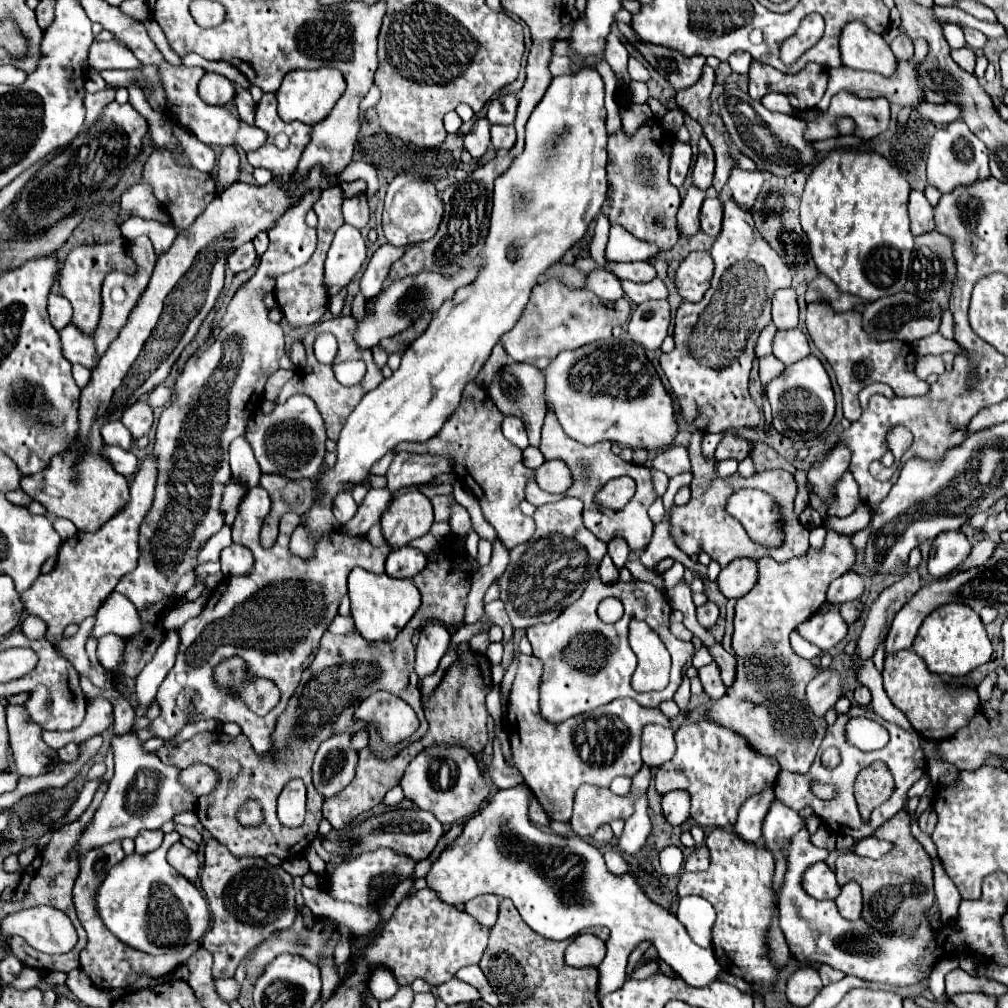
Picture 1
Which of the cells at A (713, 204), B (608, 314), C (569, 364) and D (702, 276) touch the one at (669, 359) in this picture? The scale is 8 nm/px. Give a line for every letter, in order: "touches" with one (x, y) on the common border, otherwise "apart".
A: touches (722, 214)
B: apart
C: touches (675, 404)
D: touches (709, 283)

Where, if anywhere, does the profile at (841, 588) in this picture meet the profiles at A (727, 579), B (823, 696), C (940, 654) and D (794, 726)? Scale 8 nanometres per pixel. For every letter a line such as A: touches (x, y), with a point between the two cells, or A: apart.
A: apart
B: apart
C: apart
D: touches (835, 579)

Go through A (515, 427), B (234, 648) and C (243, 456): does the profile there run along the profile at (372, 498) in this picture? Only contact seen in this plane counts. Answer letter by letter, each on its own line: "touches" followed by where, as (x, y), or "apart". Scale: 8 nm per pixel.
A: apart
B: touches (349, 533)
C: apart

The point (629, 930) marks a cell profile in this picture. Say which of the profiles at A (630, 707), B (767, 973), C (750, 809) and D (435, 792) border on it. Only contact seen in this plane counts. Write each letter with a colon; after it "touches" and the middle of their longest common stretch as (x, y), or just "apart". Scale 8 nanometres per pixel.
A: touches (527, 787)
B: touches (716, 958)
C: apart
D: touches (475, 813)

